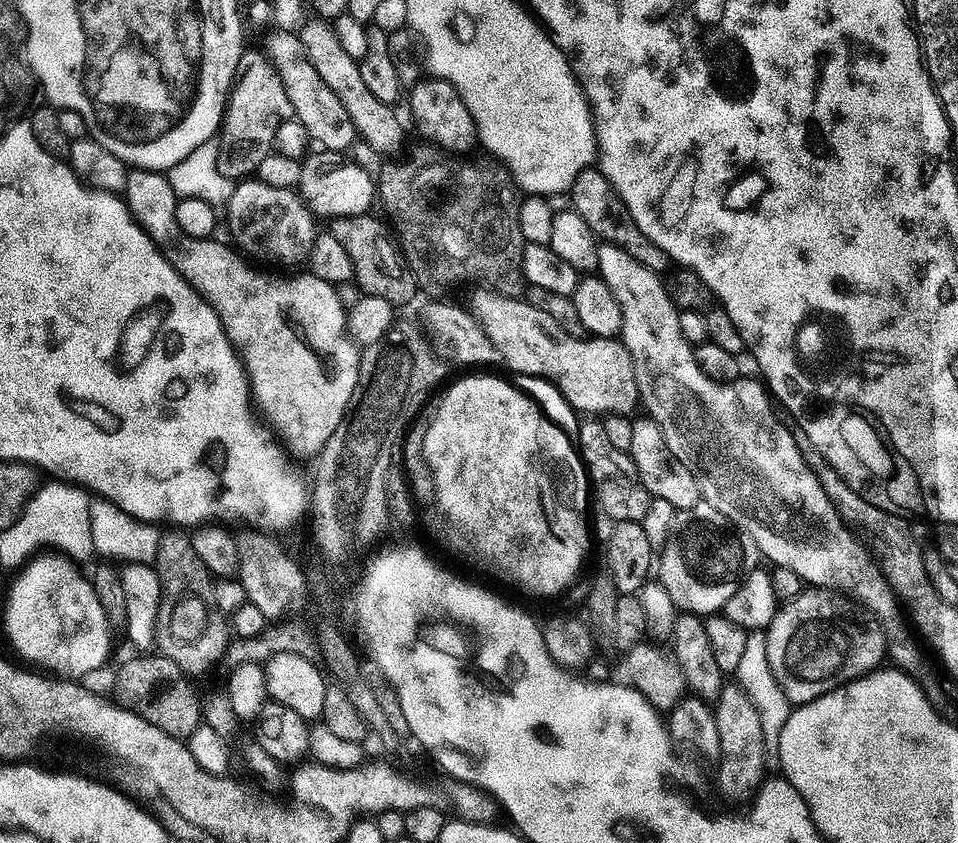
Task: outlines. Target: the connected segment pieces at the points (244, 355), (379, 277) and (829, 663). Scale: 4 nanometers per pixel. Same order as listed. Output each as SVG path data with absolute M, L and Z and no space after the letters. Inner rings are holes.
M181 234L176 238L176 246L165 252L174 252L164 254L165 258L218 314L232 347L244 363L251 395L259 409L268 414L267 421L290 446L292 444L300 452L319 454L346 414L360 369L361 349L348 335L348 318L339 291L311 274L271 276L268 273L271 271L249 263L231 243L223 244L211 238L203 240Z
M372 214L333 216L330 220L330 231L346 249L346 254L350 254L355 268L354 283L361 293L386 298L393 306L400 306L400 303L415 290L417 281L413 273L406 270L402 263L397 241L390 235L389 225L383 219L375 220L374 217Z
M805 587L798 598L783 601L777 607L766 629L766 658L770 658L770 670L774 670L778 686L782 686L793 706L822 698L841 684L848 684L851 680L858 680L869 672L877 671L885 663L887 646L884 627L876 621L876 617L843 592L834 592L831 588Z

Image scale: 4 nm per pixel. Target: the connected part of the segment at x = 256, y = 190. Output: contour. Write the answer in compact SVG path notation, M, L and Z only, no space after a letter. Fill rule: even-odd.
M245 178L233 187L226 211L231 243L249 261L264 266L281 264L284 270L295 269L292 268L295 264L303 265L307 261L318 235L318 220L299 191L270 186L259 178Z

